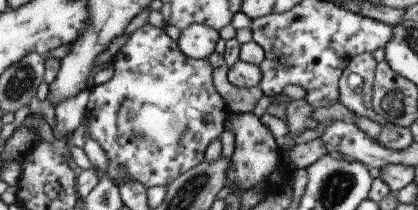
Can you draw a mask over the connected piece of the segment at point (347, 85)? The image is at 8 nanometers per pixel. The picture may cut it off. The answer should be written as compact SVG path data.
M371 53L353 56L339 76L337 89L338 102L356 114L381 122L382 119L371 107L373 78L376 62Z

